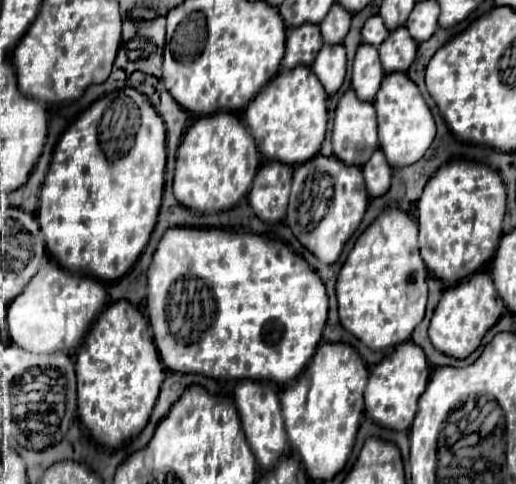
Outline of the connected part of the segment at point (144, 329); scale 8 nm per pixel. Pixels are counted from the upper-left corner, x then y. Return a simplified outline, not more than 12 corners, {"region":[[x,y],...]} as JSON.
{"region":[[113,301],[75,359],[79,419],[117,447],[165,369],[143,313]]}

